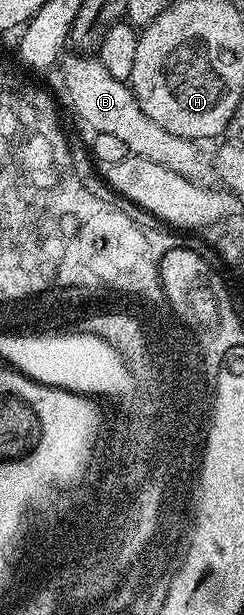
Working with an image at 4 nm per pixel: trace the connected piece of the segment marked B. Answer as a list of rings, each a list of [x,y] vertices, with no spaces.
[[[74,55],[78,57],[63,56],[60,61],[62,69],[62,81],[66,84],[66,93],[74,104],[74,113],[94,133],[104,135],[116,135],[124,142],[124,147],[130,149],[131,154],[143,157],[152,163],[160,163],[160,167],[168,167],[168,171],[176,171],[176,175],[184,175],[184,179],[199,183],[209,182],[212,177],[212,161],[206,158],[206,153],[199,142],[189,141],[186,137],[172,135],[160,127],[160,123],[152,123],[144,111],[140,111],[140,103],[136,103],[136,95],[130,90],[129,84],[120,79],[112,79],[112,74],[104,68],[104,63],[98,61],[94,55]]]

